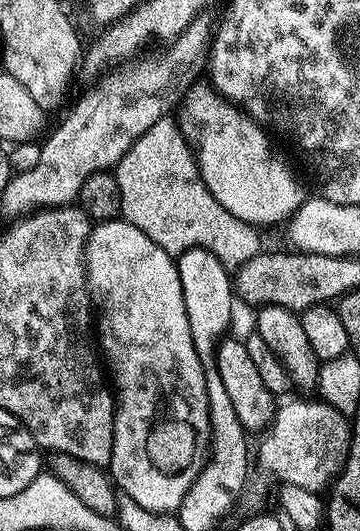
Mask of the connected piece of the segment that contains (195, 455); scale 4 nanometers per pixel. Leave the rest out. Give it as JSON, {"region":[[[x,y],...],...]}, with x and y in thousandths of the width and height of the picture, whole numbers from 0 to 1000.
{"region":[[[344,412],[283,416],[250,429],[247,452],[236,456],[236,527],[247,533],[247,557],[264,576],[264,635],[275,644],[275,657],[286,667],[286,680],[297,689],[300,708],[308,712],[308,731],[319,742],[314,766],[319,804],[314,806],[308,864],[297,878],[300,889],[308,893],[317,915],[350,938],[369,942],[389,955],[408,957],[425,966],[478,968],[483,962],[500,960],[503,942],[514,936],[514,927],[531,917],[536,900],[558,885],[561,870],[572,866],[575,780],[581,774],[575,714],[553,669],[542,661],[542,646],[531,631],[531,608],[519,601],[519,586],[508,571],[508,533],[497,533],[497,510],[492,508],[486,484],[467,478],[450,465],[436,463],[397,435],[369,426],[358,416]]]}

